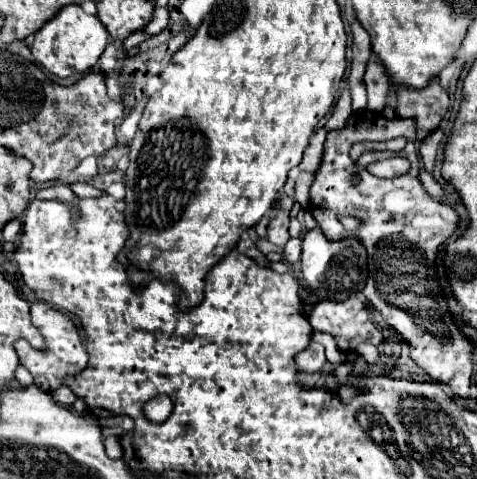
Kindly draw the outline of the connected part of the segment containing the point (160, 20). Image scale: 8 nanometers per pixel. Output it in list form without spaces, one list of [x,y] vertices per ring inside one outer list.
[[[157,7],[157,9],[154,9],[151,21],[142,32],[148,35],[158,34],[167,27],[167,23],[169,23],[169,11],[167,11],[167,7]]]

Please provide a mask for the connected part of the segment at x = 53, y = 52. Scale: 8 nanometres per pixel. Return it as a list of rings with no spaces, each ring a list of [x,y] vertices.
[[[67,5],[35,35],[31,53],[47,71],[55,73],[57,77],[71,77],[73,73],[87,73],[93,69],[107,43],[109,33],[97,17],[87,15],[79,5]]]

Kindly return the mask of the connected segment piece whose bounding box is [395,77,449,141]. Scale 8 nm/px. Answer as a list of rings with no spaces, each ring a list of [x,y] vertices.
[[[439,77],[429,81],[425,89],[409,89],[399,87],[397,91],[397,117],[413,117],[417,121],[417,141],[423,141],[429,133],[433,133],[441,119],[445,117],[449,107],[449,93],[439,83]]]

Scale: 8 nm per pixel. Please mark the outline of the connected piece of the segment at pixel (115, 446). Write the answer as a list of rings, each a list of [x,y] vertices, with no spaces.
[[[105,437],[103,445],[105,445],[105,451],[107,451],[109,459],[121,459],[123,449],[119,445],[119,437]]]

